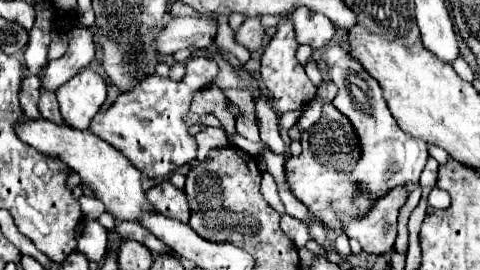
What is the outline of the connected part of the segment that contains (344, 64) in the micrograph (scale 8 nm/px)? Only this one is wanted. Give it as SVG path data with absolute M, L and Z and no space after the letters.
M329 44L325 48L325 68L327 78L337 86L337 96L333 100L333 106L343 112L353 128L357 130L357 136L361 140L363 156L353 168L353 182L365 186L371 194L383 194L389 188L395 186L407 186L415 188L419 184L419 174L427 162L427 144L419 138L413 138L405 134L395 118L391 116L383 88L369 76L359 60L355 60L349 50L343 50L337 44Z

